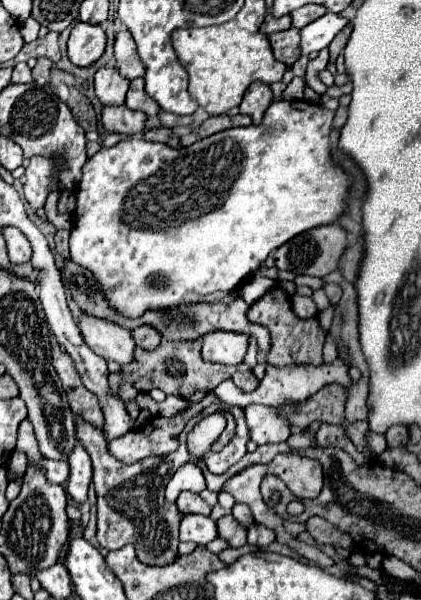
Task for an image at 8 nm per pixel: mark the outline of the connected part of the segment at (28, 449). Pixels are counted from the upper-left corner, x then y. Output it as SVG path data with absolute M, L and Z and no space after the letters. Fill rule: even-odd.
M25 419L19 427L19 439L17 439L17 449L25 451L27 457L29 457L29 463L35 463L35 461L41 461L43 455L39 453L39 447L37 447L37 439L33 435L33 425Z

